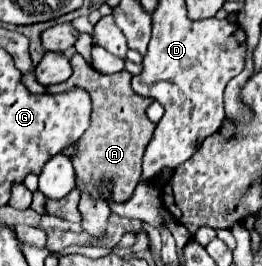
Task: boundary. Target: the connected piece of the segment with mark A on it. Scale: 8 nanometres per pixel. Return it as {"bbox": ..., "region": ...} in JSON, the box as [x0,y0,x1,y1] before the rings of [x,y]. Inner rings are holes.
{"bbox":[47,54,155,202],"region":[[[75,54],[71,58],[71,66],[73,66],[71,78],[47,87],[47,92],[57,94],[71,90],[75,86],[83,86],[93,100],[91,126],[75,142],[75,154],[71,156],[71,164],[75,168],[75,184],[81,192],[87,192],[91,198],[103,200],[101,186],[105,180],[111,180],[113,182],[111,200],[127,202],[141,180],[141,160],[145,144],[149,142],[149,136],[153,136],[155,124],[147,118],[145,112],[153,100],[133,92],[131,74],[127,70],[115,74],[101,74],[81,54]]]}

